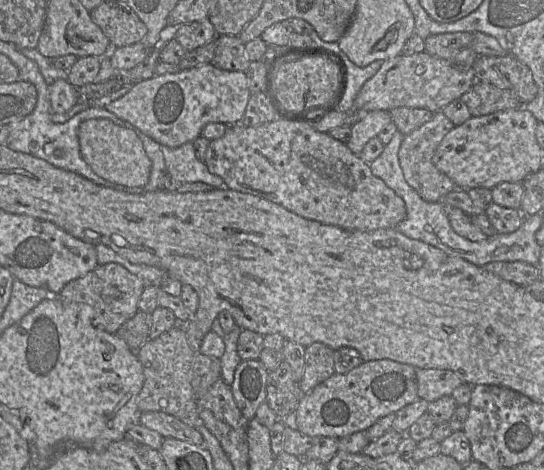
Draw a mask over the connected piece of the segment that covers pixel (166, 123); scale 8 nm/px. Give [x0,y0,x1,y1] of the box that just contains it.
[104,63,250,148]

